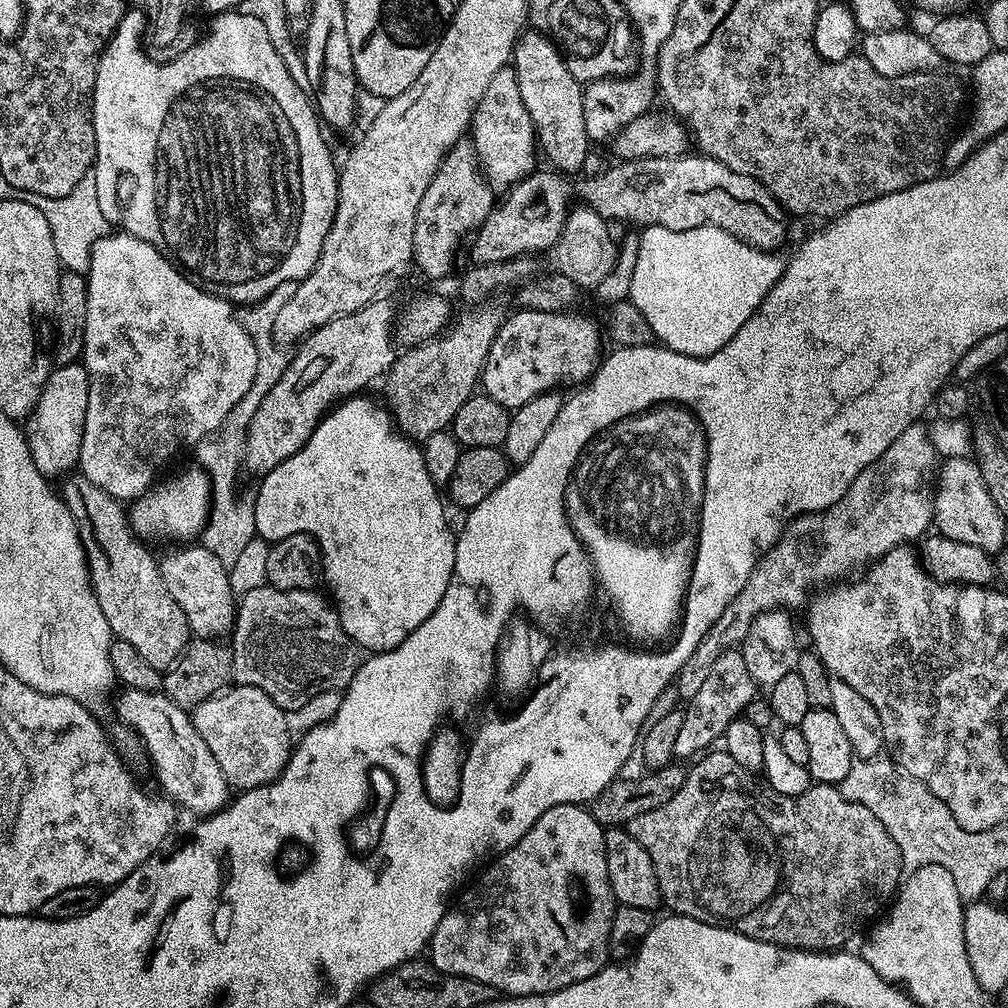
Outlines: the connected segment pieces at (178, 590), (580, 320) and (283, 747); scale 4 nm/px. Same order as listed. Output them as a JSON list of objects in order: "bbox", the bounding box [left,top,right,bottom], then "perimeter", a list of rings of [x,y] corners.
[{"bbox":[159,542,238,640],"perimeter":[[[200,542],[173,548],[176,548],[173,552],[159,557],[160,573],[174,602],[182,606],[191,635],[197,639],[220,640],[227,637],[235,623],[238,603],[229,584],[228,571],[222,566],[220,559]]]},{"bbox":[482,310,602,410],"perimeter":[[[516,310],[516,313],[505,319],[504,325],[496,331],[494,342],[488,351],[482,373],[483,395],[494,398],[494,402],[503,408],[514,410],[530,398],[538,398],[538,394],[551,392],[556,384],[572,384],[584,382],[596,371],[602,360],[600,352],[600,332],[596,324],[588,316],[579,316],[573,310],[563,312],[539,312],[538,310]]]},{"bbox":[191,684,288,789],"perimeter":[[[236,684],[191,709],[192,725],[210,746],[218,770],[233,789],[257,788],[277,780],[288,764],[288,720],[285,709],[254,686]]]}]

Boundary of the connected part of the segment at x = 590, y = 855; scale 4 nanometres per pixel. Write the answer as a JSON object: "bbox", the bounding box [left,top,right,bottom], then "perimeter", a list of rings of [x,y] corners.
{"bbox":[430,804,618,998],"perimeter":[[[563,804],[546,810],[546,814],[542,814],[542,818],[538,818],[538,822],[534,822],[534,826],[530,826],[530,830],[526,830],[526,834],[522,834],[522,838],[518,838],[518,842],[514,846],[510,846],[505,852],[499,853],[493,859],[496,861],[480,877],[477,875],[455,897],[454,903],[445,912],[442,922],[438,922],[438,926],[432,935],[430,963],[440,972],[445,972],[451,976],[470,978],[474,982],[482,982],[493,988],[497,994],[503,994],[508,998],[514,996],[545,996],[548,992],[557,992],[566,986],[574,986],[574,982],[582,982],[586,978],[598,975],[610,960],[608,939],[610,938],[612,913],[618,907],[616,901],[612,898],[612,887],[606,870],[605,831],[605,825],[599,824],[592,817],[591,811],[579,804]]]}

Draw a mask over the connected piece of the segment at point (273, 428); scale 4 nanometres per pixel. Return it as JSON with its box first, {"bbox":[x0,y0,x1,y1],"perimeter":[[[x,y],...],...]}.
{"bbox":[242,298,398,474],"perimeter":[[[388,298],[371,300],[366,306],[345,316],[334,318],[304,337],[302,343],[295,349],[282,378],[278,379],[274,388],[266,394],[266,398],[263,398],[248,426],[247,435],[242,441],[242,450],[244,448],[242,464],[245,469],[248,467],[252,472],[263,474],[274,470],[274,466],[286,462],[286,458],[298,454],[298,450],[302,450],[302,446],[310,438],[310,434],[318,426],[325,412],[331,412],[341,400],[347,400],[349,396],[368,390],[376,379],[377,383],[390,371],[398,355],[398,348],[394,343],[394,308],[392,312],[391,302],[384,299]]]}

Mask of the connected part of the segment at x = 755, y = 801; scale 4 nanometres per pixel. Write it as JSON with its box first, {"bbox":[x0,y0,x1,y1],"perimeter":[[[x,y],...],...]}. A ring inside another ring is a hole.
{"bbox":[626,750,906,950],"perimeter":[[[723,750],[709,751],[707,754],[701,755],[696,762],[697,764],[692,769],[689,767],[685,771],[682,790],[678,790],[678,794],[674,794],[674,798],[670,798],[670,802],[662,802],[662,806],[658,806],[654,810],[646,810],[646,814],[638,814],[638,818],[634,818],[626,825],[628,833],[634,838],[638,838],[638,842],[642,842],[642,850],[646,850],[646,854],[650,854],[650,862],[654,866],[654,874],[658,878],[660,899],[663,907],[665,909],[668,907],[669,913],[694,918],[698,922],[706,922],[719,928],[729,928],[740,932],[743,936],[749,936],[767,944],[779,944],[782,948],[840,950],[847,945],[844,943],[860,927],[863,929],[893,899],[906,872],[898,842],[894,842],[894,838],[890,838],[886,826],[882,826],[882,822],[878,822],[878,818],[874,818],[874,814],[870,814],[870,810],[866,810],[866,806],[853,800],[847,800],[840,793],[837,785],[813,783],[812,787],[802,794],[787,796],[769,790],[763,783],[756,784],[757,777],[742,766],[738,766],[738,762],[734,762],[734,758],[730,758],[730,754]]]}

